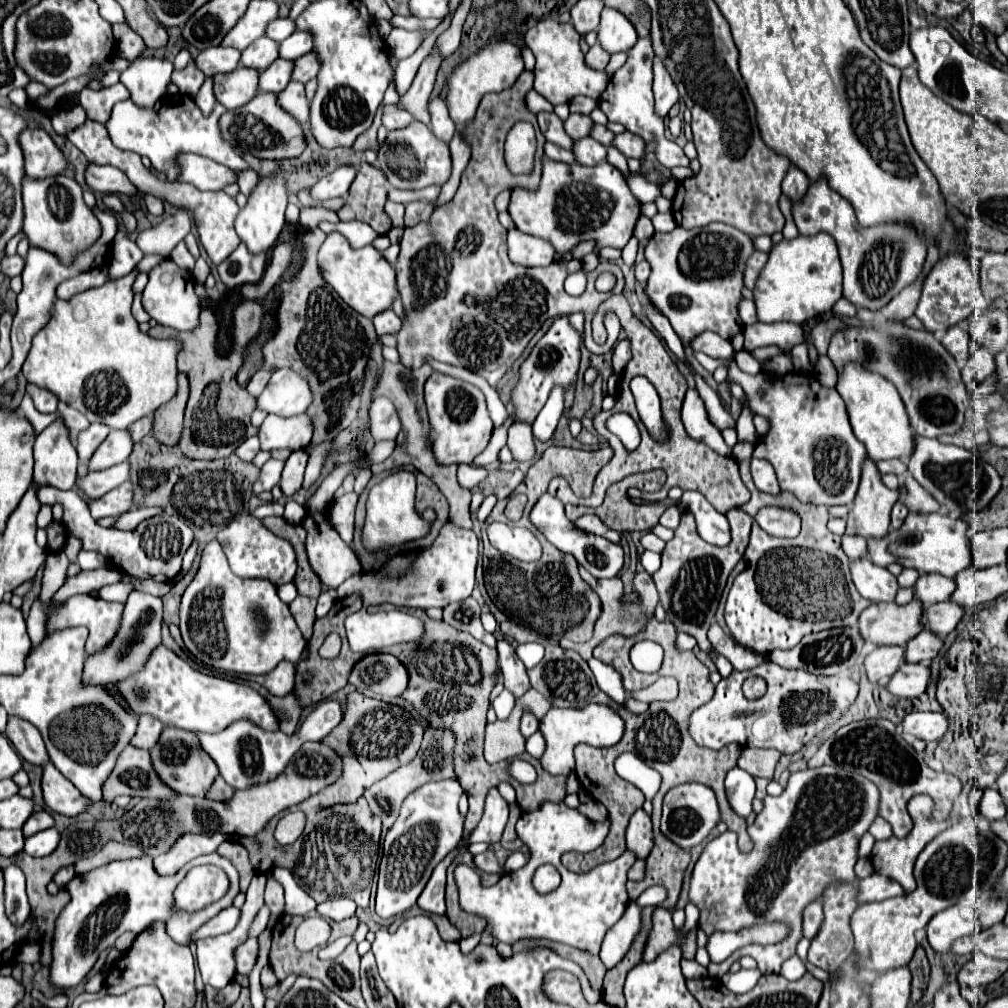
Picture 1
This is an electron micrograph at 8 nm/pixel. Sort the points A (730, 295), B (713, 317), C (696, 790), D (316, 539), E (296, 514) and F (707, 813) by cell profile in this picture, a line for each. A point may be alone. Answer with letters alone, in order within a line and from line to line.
A B
C F
D
E

